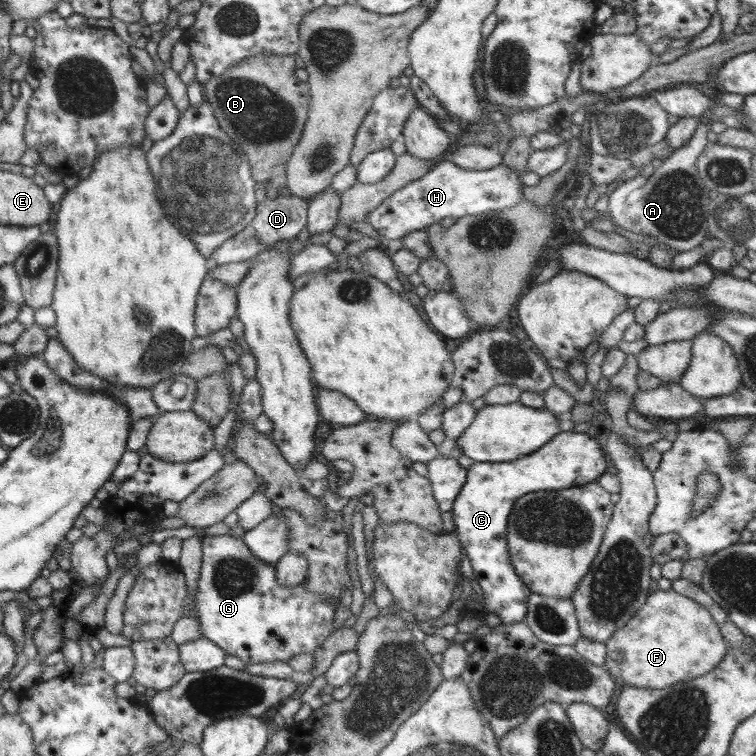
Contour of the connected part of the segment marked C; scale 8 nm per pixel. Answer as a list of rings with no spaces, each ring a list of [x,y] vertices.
[[[562,431],[556,434],[545,446],[529,455],[518,457],[516,462],[474,462],[467,470],[466,482],[460,489],[452,507],[452,520],[456,527],[461,548],[466,550],[475,579],[478,580],[483,590],[482,602],[486,613],[496,614],[502,623],[516,624],[523,622],[528,606],[528,596],[531,590],[518,578],[512,566],[510,552],[506,542],[507,519],[514,503],[524,494],[536,492],[536,490],[562,490],[572,486],[584,486],[588,482],[594,482],[606,473],[608,461],[605,451],[600,448],[597,440],[586,433],[575,431]]]

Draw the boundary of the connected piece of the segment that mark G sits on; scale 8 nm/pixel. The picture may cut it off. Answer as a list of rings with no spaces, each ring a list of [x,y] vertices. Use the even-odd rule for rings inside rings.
[[[202,536],[201,569],[196,585],[196,616],[204,638],[224,649],[228,655],[240,658],[247,665],[288,659],[300,653],[314,654],[324,639],[336,628],[334,618],[339,602],[314,596],[304,584],[280,585],[276,582],[275,566],[256,558],[246,544],[234,536]]]

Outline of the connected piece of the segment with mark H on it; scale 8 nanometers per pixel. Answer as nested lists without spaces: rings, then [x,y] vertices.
[[[441,161],[422,178],[409,182],[384,199],[366,214],[366,223],[380,236],[392,241],[406,236],[412,230],[428,229],[428,226],[439,223],[442,218],[460,219],[512,207],[523,197],[522,185],[521,174],[502,163],[490,170],[466,170],[454,162]]]

